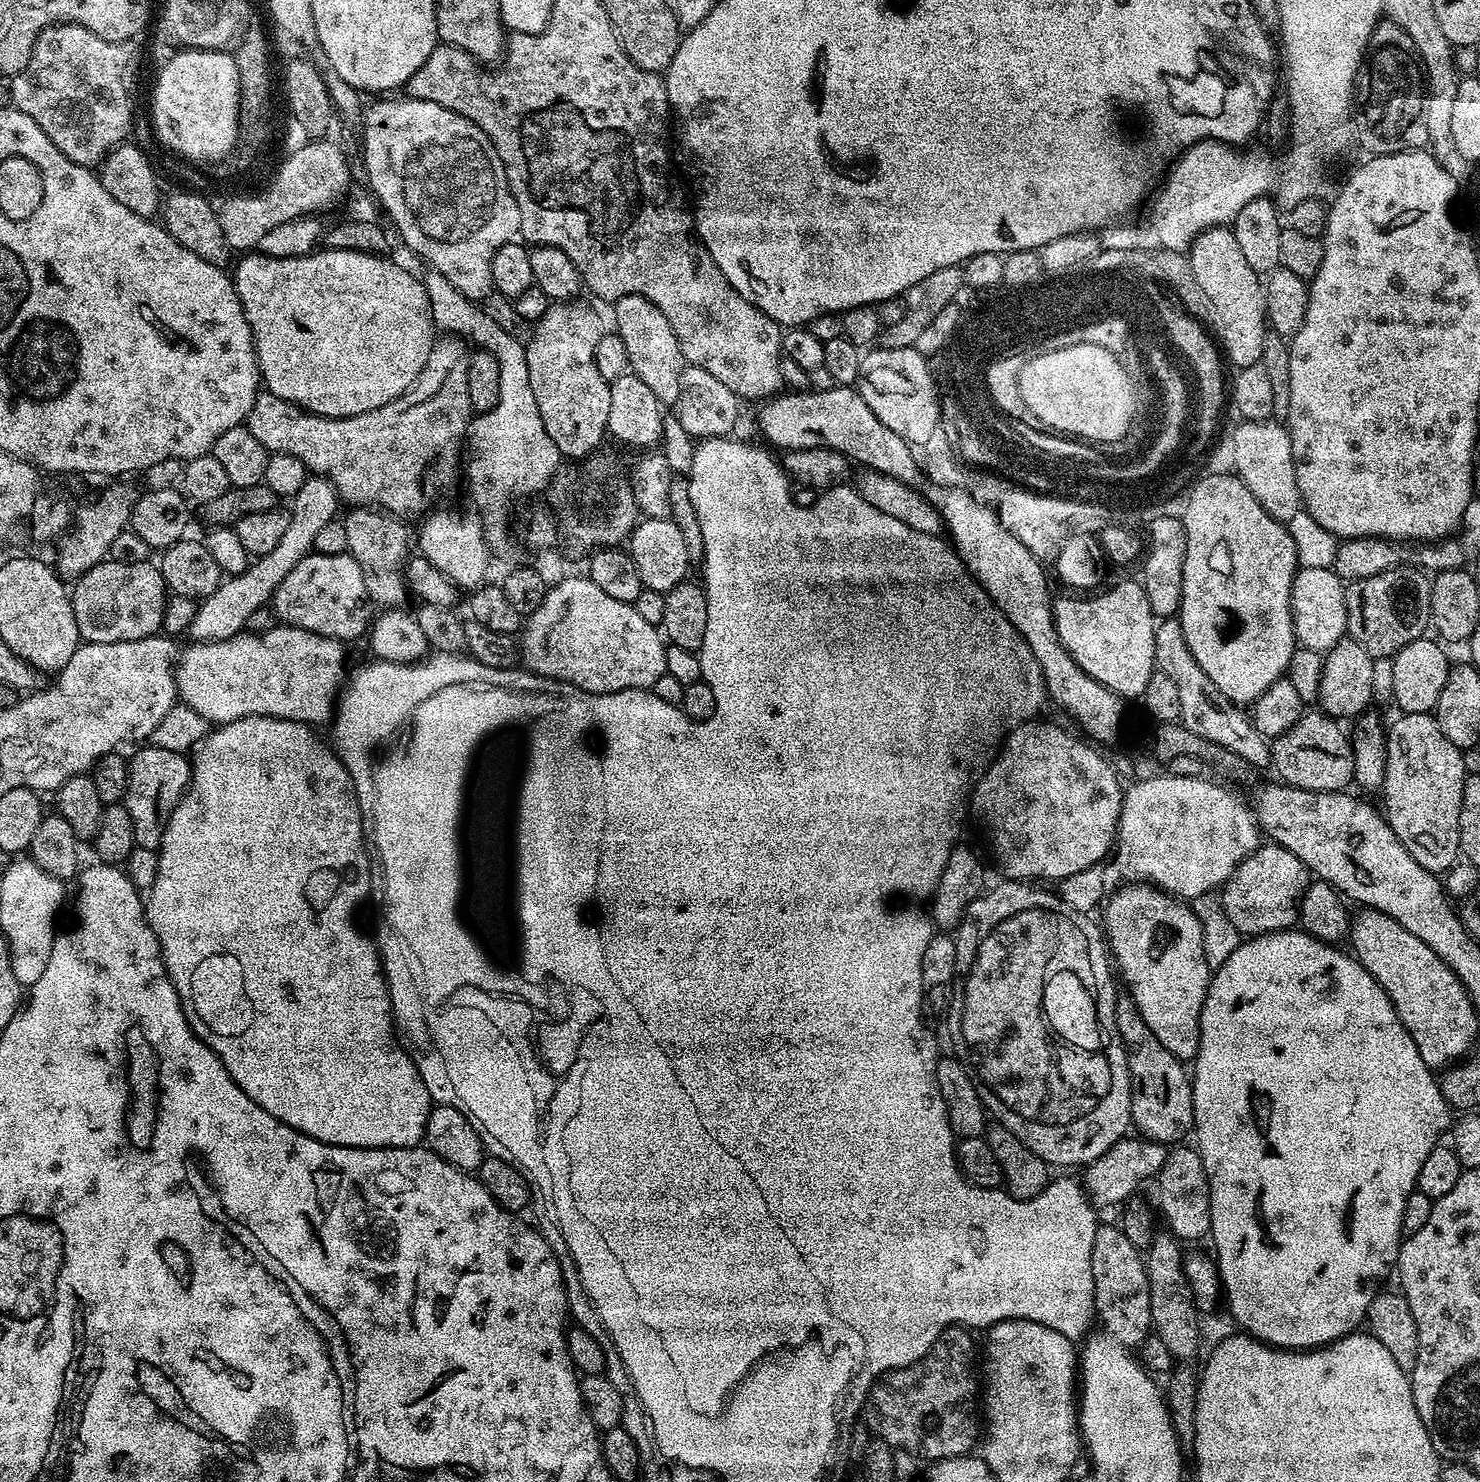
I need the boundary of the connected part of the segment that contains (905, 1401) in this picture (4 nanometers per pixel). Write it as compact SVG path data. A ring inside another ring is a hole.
M947 1328L920 1360L905 1368L885 1371L885 1376L869 1390L868 1409L864 1412L879 1439L924 1462L967 1456L975 1444L977 1447L982 1424L976 1421L978 1372L972 1367L978 1364L978 1344L972 1341L972 1336L967 1328Z

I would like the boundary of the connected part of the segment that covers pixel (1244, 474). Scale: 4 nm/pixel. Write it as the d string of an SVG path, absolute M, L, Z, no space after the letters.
M1241 421L1235 425L1237 460L1240 468L1238 477L1247 485L1250 494L1258 498L1262 510L1274 519L1286 522L1302 510L1298 478L1296 477L1296 459L1292 449L1292 433L1281 423L1274 421Z

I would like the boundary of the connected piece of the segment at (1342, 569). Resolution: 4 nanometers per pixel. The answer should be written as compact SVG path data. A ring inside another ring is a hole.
M1367 536L1353 540L1340 540L1336 545L1336 554L1331 569L1339 574L1341 580L1355 582L1374 578L1374 574L1382 574L1386 570L1401 566L1419 566L1424 570L1432 568L1431 570L1441 572L1459 568L1464 563L1464 548L1456 541L1456 538L1445 538L1439 542L1424 542L1419 546L1409 546L1404 542L1378 540Z

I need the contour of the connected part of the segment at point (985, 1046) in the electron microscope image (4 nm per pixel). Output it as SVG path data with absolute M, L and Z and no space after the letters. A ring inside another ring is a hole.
M1003 882L997 886L993 892L985 891L983 894L976 897L968 906L967 912L964 914L964 919L960 922L960 927L955 929L954 939L956 941L956 975L954 977L954 989L956 993L953 994L952 1013L949 1014L948 1020L952 1023L952 1048L957 1060L965 1070L972 1073L972 1081L974 1082L974 1090L978 1090L978 1098L983 1102L985 1109L990 1113L991 1119L997 1124L1006 1126L1006 1130L1010 1130L1010 1134L1014 1134L1014 1138L1019 1138L1022 1142L1026 1142L1026 1146L1030 1146L1030 1150L1034 1150L1034 1154L1038 1154L1038 1158L1042 1158L1050 1166L1056 1164L1060 1170L1072 1170L1068 1168L1076 1168L1079 1166L1087 1166L1100 1159L1102 1154L1106 1154L1108 1150L1120 1139L1129 1135L1132 1128L1132 1083L1130 1082L1130 1070L1128 1069L1128 1055L1124 1052L1124 1043L1118 1034L1118 1026L1114 1018L1114 1010L1116 1009L1116 997L1118 989L1112 985L1112 976L1114 980L1114 972L1110 967L1110 953L1106 947L1106 941L1102 935L1101 929L1092 921L1091 915L1074 910L1070 906L1066 906L1066 902L1058 899L1055 891L1048 890L1043 892L1043 887L1033 886L1028 882Z

